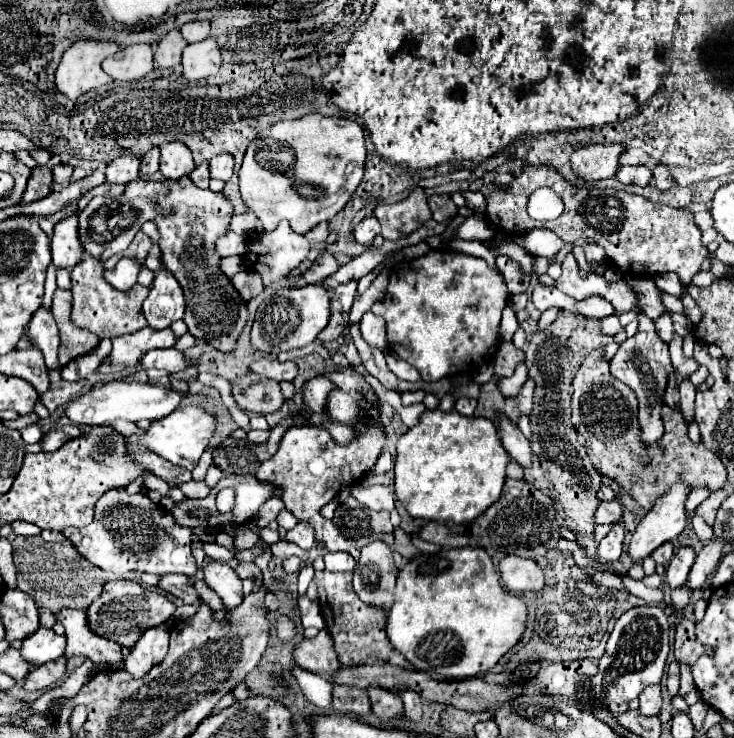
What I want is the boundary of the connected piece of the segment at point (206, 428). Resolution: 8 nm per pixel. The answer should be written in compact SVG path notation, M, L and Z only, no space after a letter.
M188 405L188 407L182 407L182 409L166 415L164 419L152 421L150 427L144 433L130 435L126 439L126 453L134 455L136 451L146 449L146 451L156 453L156 455L160 455L162 459L166 459L174 465L180 465L180 467L186 467L186 469L192 471L196 467L200 455L204 453L212 431L214 431L214 417L202 407Z

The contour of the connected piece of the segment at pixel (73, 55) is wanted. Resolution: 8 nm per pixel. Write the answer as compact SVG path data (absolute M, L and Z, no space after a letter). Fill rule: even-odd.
M76 41L64 55L54 75L54 87L68 99L100 89L110 81L100 63L118 51L110 41Z

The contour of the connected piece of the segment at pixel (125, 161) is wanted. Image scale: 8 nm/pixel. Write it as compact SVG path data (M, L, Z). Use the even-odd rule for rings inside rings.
M134 155L118 157L106 167L106 181L112 185L126 185L140 177L138 169L140 169L138 157L134 157Z

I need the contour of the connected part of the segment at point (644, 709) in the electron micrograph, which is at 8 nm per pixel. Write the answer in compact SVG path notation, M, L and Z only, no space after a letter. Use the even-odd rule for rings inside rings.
M650 685L648 689L644 689L644 693L640 693L638 701L640 701L638 711L640 711L642 715L658 715L658 711L660 711L660 707L662 707L660 685Z

